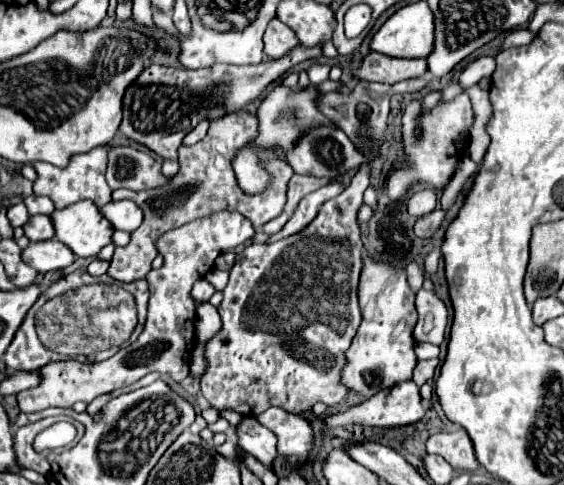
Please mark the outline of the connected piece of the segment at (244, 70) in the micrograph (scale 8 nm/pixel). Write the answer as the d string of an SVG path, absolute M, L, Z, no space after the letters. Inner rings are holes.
M303 45L295 47L287 57L277 61L267 61L259 65L213 65L205 69L185 69L185 67L165 67L165 65L149 65L143 73L127 87L123 95L123 123L119 131L147 145L151 151L161 155L163 159L177 159L177 149L183 143L183 137L201 121L221 117L223 113L233 113L235 109L243 109L249 101L261 95L261 91L281 77L293 65L319 57L321 47L307 49Z

